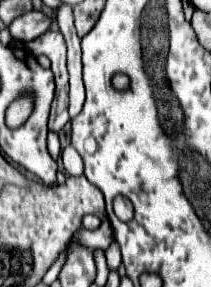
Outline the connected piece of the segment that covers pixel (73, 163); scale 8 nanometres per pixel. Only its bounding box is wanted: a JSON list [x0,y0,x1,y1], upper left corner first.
[61,146,83,176]

